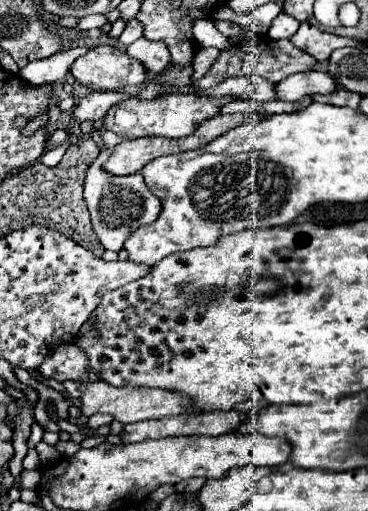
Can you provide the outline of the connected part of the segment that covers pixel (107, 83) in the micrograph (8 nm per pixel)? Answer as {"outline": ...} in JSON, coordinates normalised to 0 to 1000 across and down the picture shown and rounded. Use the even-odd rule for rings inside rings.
{"outline":[[[258,90],[209,114],[193,145],[226,168],[253,176],[323,176],[378,168],[399,157],[394,129],[313,90]]]}

